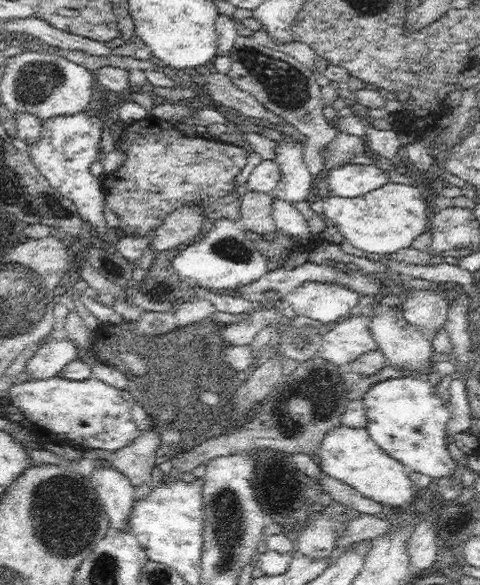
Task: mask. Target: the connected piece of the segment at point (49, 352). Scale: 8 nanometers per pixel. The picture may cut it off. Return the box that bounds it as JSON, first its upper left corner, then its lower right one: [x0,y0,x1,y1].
[25,338,77,380]

